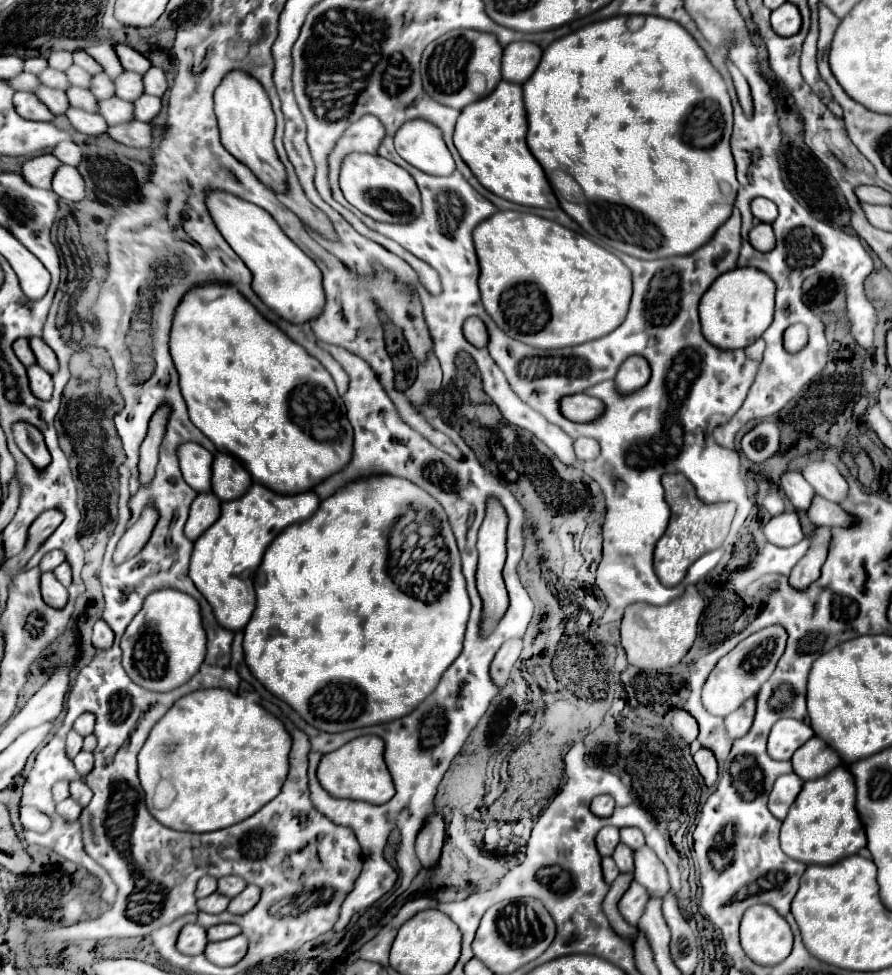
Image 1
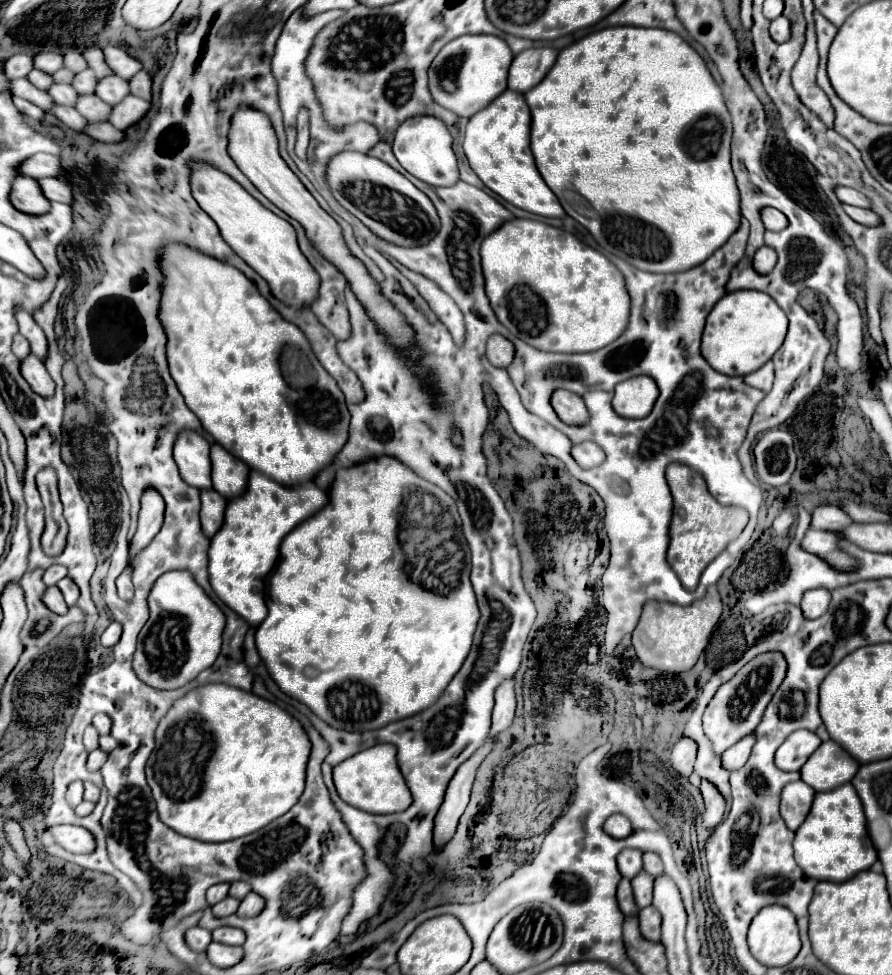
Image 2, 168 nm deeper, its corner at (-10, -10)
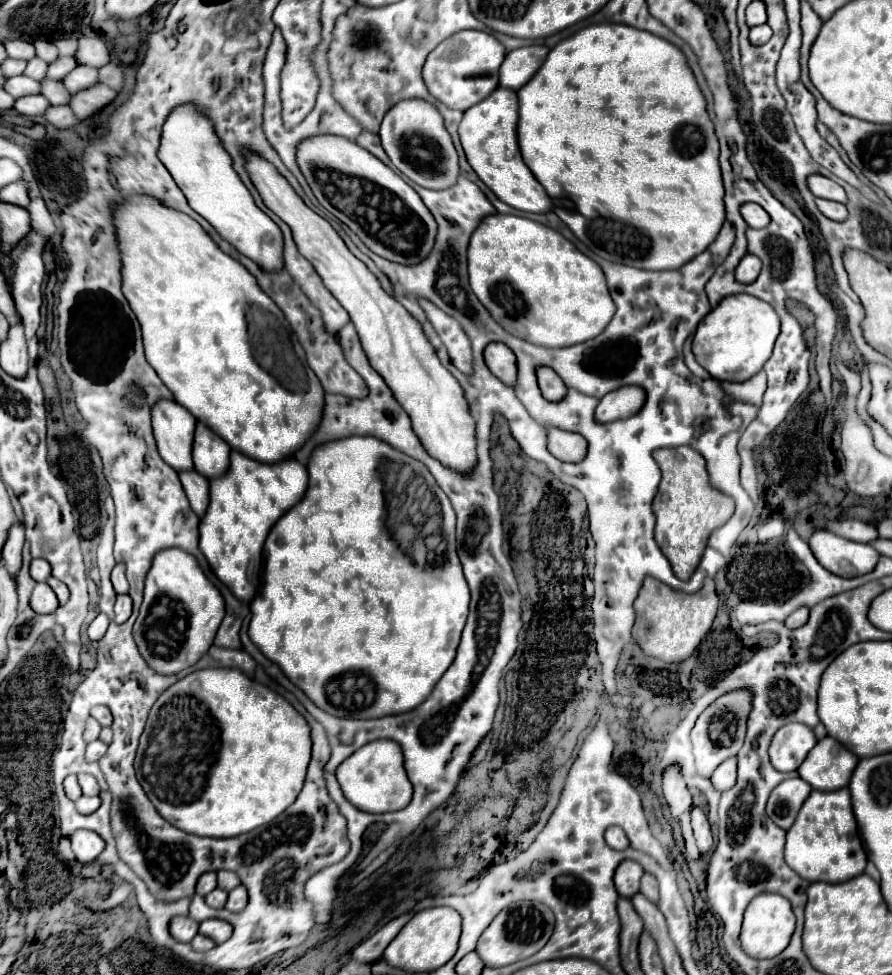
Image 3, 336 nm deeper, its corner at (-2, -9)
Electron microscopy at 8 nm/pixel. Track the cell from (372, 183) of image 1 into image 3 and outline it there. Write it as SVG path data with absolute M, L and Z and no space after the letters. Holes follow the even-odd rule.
M314 135L298 145L296 163L318 203L348 225L372 253L400 265L416 265L428 257L436 221L420 195L378 157L346 137Z

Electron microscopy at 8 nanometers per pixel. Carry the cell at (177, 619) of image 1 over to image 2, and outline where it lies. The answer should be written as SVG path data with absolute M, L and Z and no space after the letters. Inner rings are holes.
M168 572L160 576L148 596L150 618L138 634L138 648L134 652L136 676L158 690L176 690L192 682L202 670L210 668L222 644L224 614L194 582L190 572Z

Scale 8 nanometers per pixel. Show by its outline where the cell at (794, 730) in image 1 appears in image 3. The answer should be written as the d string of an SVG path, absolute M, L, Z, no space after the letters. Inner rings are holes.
M788 723L780 727L770 743L770 763L778 771L796 771L806 759L808 751L816 745L816 735L808 725Z

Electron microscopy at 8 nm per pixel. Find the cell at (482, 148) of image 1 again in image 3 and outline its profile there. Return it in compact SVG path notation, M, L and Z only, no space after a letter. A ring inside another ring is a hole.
M496 87L492 95L488 95L484 101L476 103L468 111L464 111L464 119L458 127L462 147L466 151L468 163L476 171L476 175L502 199L514 209L528 211L528 213L548 213L552 211L554 203L544 191L544 187L536 181L532 171L522 161L520 149L518 149L518 97L516 91Z

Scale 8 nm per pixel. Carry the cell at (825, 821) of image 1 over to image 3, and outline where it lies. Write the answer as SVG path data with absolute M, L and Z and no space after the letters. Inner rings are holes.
M848 789L838 791L812 791L802 805L794 825L786 833L786 863L802 879L844 883L856 875L864 873L866 851L858 835L856 819L852 815Z

